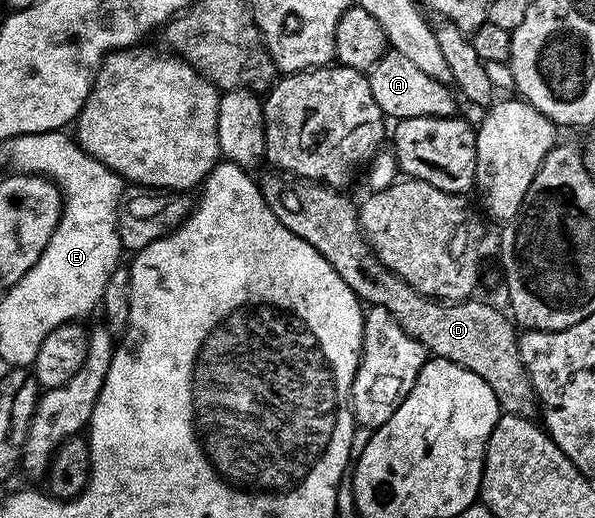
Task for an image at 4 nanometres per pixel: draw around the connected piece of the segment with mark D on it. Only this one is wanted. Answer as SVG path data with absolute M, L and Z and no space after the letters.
M268 172L259 177L259 188L267 207L271 207L287 231L311 243L311 247L315 247L315 251L319 251L319 255L339 271L339 279L351 287L362 303L387 307L399 327L403 327L403 331L407 331L407 335L411 335L411 339L418 341L433 357L442 357L479 375L479 379L495 391L495 399L505 413L532 418L538 412L537 396L519 355L518 330L504 312L501 314L495 306L478 299L446 303L418 293L411 283L395 275L388 264L371 251L370 242L361 232L358 206L352 205L344 197L344 192L316 181L286 179L280 172Z

